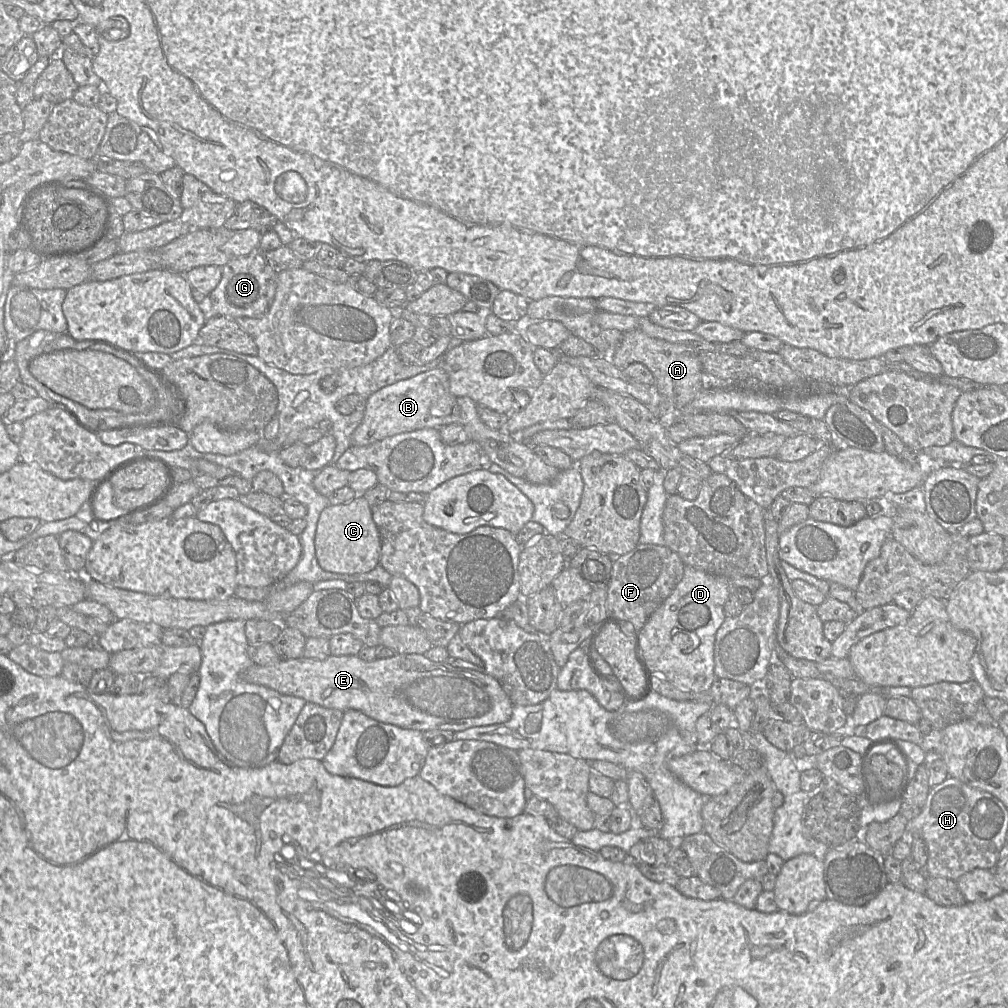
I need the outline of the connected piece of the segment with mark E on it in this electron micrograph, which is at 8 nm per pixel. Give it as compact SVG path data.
M417 625L382 628L379 646L394 650L396 655L384 659L376 658L373 661L364 661L358 655L330 655L324 660L301 657L281 660L269 666L254 664L242 673L242 679L325 708L338 709L342 712L350 709L358 710L380 722L421 732L435 729L458 732L472 727L503 723L511 717L514 704L497 679L485 671L455 667L447 662L434 662L428 659L424 654L432 644L425 632Z

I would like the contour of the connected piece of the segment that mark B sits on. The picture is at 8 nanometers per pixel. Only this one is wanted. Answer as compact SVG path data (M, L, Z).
M442 367L419 373L374 392L367 399L364 417L351 436L351 446L366 446L396 434L424 428L439 429L448 424L461 425L469 439L477 442L492 463L533 484L553 482L560 470L547 464L526 442L517 442L505 430L492 430L480 419L477 404L469 397L456 397L449 389L449 378Z

